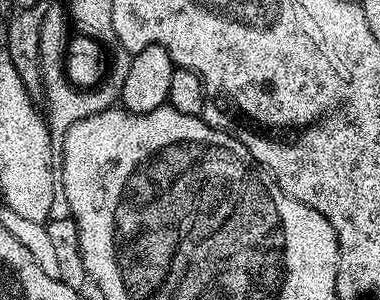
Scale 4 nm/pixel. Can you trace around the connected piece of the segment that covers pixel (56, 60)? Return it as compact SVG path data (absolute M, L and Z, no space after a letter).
M49 20L47 24L41 27L39 34L39 58L41 59L41 69L43 70L43 86L45 94L44 103L49 103L49 112L47 108L47 123L49 131L53 134L63 134L75 122L79 122L83 118L91 118L91 114L99 114L103 110L114 107L120 101L121 91L123 90L123 81L127 78L127 70L129 69L130 53L121 50L118 56L115 56L117 63L117 72L110 72L113 80L109 80L109 84L99 90L91 90L85 92L72 92L65 85L65 80L61 80L61 60L67 54L67 45L61 40L61 30L57 28L60 20Z

